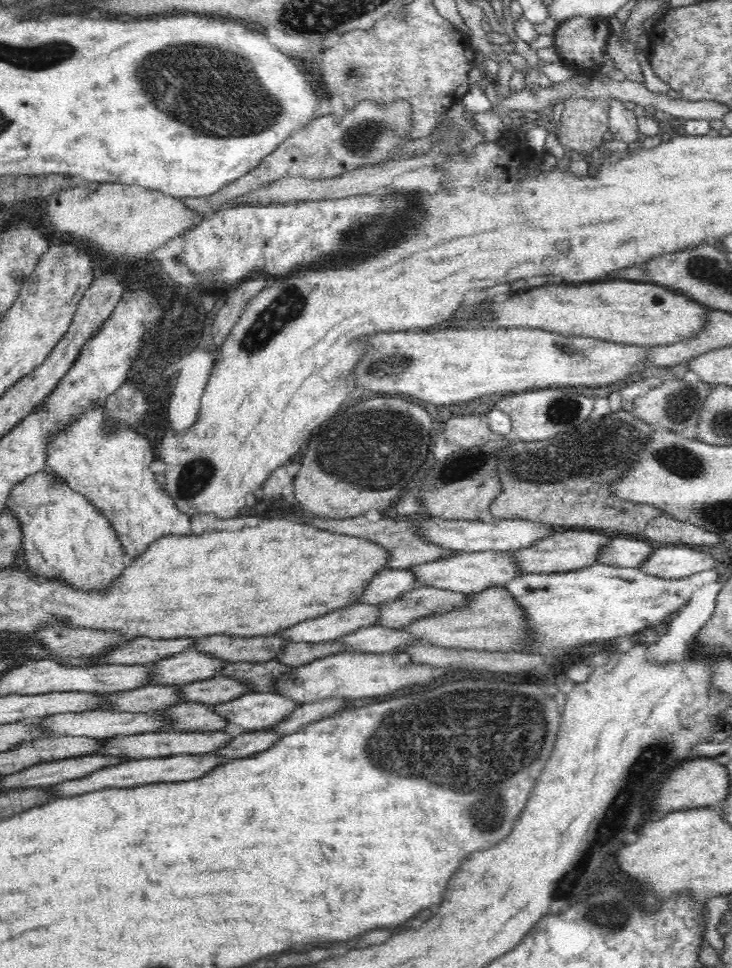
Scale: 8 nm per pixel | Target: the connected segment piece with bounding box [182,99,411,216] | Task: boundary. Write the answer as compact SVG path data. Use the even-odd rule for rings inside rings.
M364 99L352 112L346 111L340 122L332 115L321 115L312 119L303 129L295 131L280 146L274 149L262 162L247 172L242 178L226 184L222 190L208 197L186 197L184 203L190 209L197 209L204 215L215 213L214 204L223 204L224 200L234 200L252 189L262 188L275 180L286 177L302 177L312 180L324 180L340 174L381 162L390 158L390 154L402 148L408 137L403 138L411 123L409 104L403 100L391 100L386 106L377 106L376 101Z

